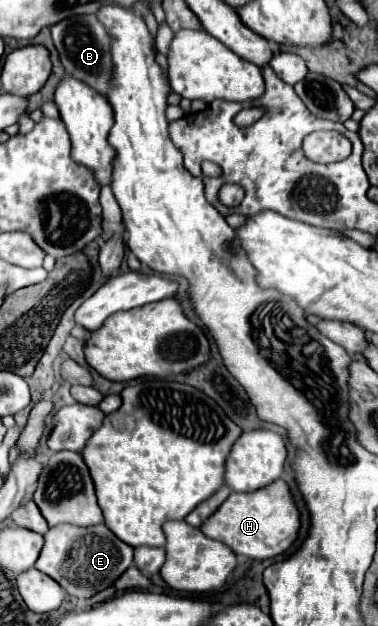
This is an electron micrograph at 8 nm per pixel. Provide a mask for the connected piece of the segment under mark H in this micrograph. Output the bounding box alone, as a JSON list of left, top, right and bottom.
[199,480,299,560]

